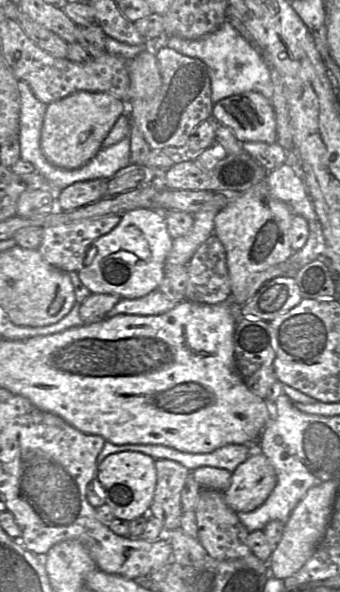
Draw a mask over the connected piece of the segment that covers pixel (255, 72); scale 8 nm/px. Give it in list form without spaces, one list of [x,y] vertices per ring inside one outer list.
[[[228,21],[215,31],[198,39],[170,36],[168,47],[190,57],[200,58],[208,66],[211,79],[211,101],[219,100],[247,91],[263,94],[269,101],[273,97],[271,73],[262,52],[255,42],[249,42]]]

